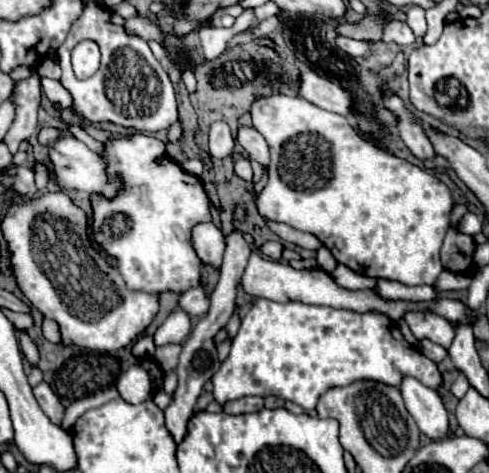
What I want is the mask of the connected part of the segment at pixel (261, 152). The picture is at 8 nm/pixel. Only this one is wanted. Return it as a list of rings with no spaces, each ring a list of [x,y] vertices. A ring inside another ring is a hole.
[[[240,128],[238,130],[238,142],[248,152],[248,156],[252,160],[260,162],[262,168],[268,168],[268,164],[270,164],[268,144],[266,144],[266,140],[262,138],[262,134],[256,128]]]

